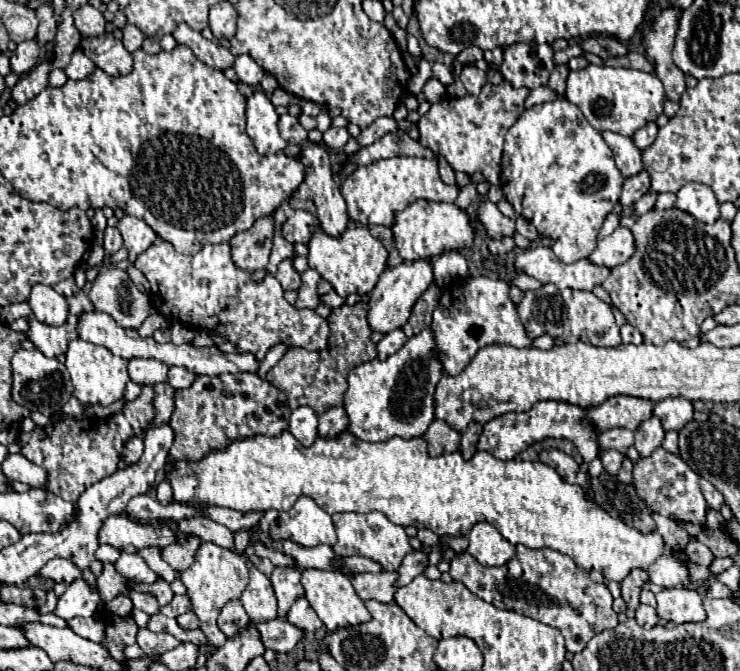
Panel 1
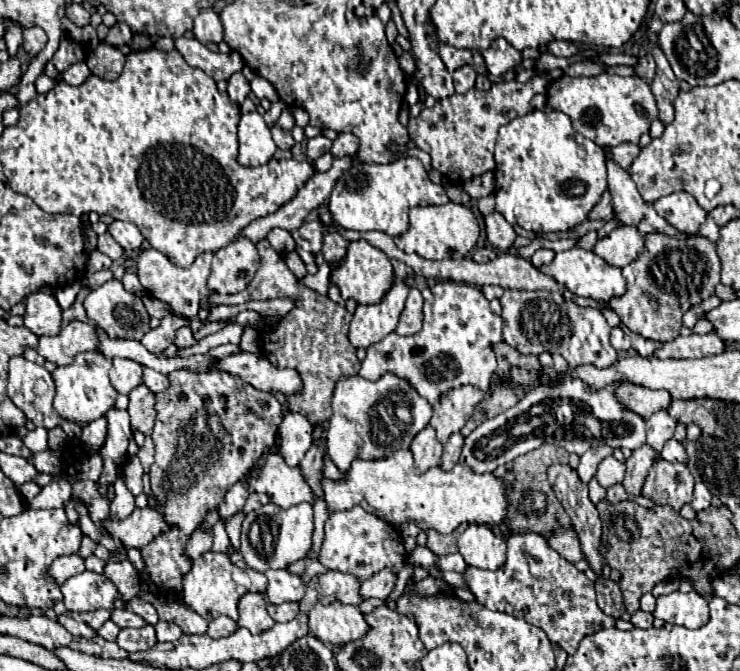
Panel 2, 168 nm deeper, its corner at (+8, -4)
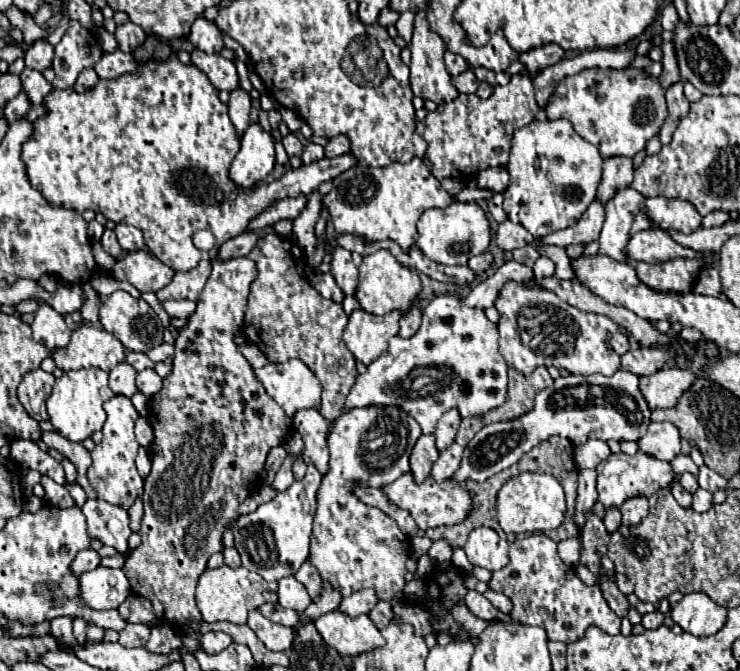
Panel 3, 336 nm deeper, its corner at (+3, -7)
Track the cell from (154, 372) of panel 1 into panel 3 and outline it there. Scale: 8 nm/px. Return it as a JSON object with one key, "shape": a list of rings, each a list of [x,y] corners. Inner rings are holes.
{"shape":[[[121,361],[117,363],[111,373],[109,373],[109,387],[113,393],[117,395],[125,395],[125,397],[133,397],[137,393],[137,385],[135,385],[135,377],[137,371],[127,363]]]}

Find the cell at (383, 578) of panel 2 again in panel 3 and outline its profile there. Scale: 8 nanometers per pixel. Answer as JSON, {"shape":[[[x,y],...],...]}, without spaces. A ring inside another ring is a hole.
{"shape":[[[363,589],[363,591],[357,591],[349,597],[343,597],[339,611],[347,613],[351,617],[357,617],[357,615],[369,613],[377,603],[379,603],[379,597],[377,597],[375,589]]]}

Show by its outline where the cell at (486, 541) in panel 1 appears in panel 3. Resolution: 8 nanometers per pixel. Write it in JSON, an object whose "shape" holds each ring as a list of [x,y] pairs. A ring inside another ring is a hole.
{"shape":[[[489,527],[473,529],[463,549],[473,565],[485,567],[489,571],[499,571],[509,563],[509,543]]]}

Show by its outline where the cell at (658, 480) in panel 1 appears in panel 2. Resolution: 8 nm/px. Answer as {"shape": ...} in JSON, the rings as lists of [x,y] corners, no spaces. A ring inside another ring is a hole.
{"shape":[[[656,460],[646,476],[642,496],[656,504],[668,504],[680,510],[684,504],[692,502],[694,478],[686,464],[672,464],[666,460]]]}

